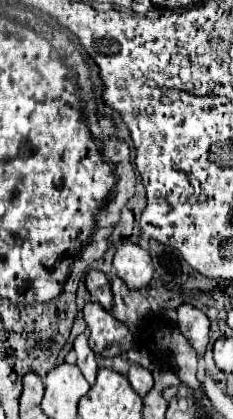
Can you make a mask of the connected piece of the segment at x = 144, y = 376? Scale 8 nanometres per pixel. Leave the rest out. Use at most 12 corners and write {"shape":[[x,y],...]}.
{"shape":[[131,363],[127,379],[139,395],[151,389],[151,371]]}

